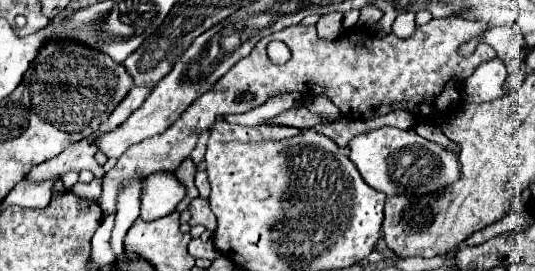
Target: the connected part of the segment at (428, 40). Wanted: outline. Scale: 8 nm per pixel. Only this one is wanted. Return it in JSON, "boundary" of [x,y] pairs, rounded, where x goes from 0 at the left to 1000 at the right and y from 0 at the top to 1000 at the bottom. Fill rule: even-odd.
{"boundary":[[[836,63],[806,70],[798,92],[779,100],[776,129],[764,144],[742,144],[738,129],[701,144],[693,114],[679,100],[649,114],[626,151],[604,151],[593,137],[589,92],[563,85],[499,129],[462,210],[443,225],[398,328],[379,343],[308,491],[264,520],[260,535],[245,535],[245,550],[222,579],[219,609],[193,646],[193,720],[181,742],[193,779],[193,808],[215,786],[219,720],[230,675],[260,668],[264,653],[305,624],[327,631],[335,601],[364,550],[372,498],[387,483],[406,432],[458,417],[473,402],[473,387],[488,387],[507,343],[559,336],[570,351],[611,351],[645,432],[660,439],[693,439],[738,402],[761,402],[776,424],[791,417],[787,439],[809,439],[813,424],[806,417],[832,417],[817,432],[836,432],[847,417],[839,395],[858,365],[862,328],[862,306],[843,299],[865,299],[899,232],[929,210],[925,181],[914,166],[895,166],[877,210],[858,203],[858,173],[907,107],[910,92],[899,77]],[[510,144],[536,159],[544,181],[544,218],[533,240],[510,240],[495,196],[499,159]]]}

